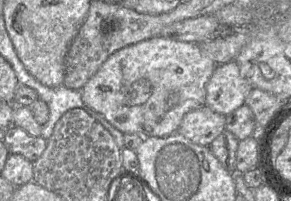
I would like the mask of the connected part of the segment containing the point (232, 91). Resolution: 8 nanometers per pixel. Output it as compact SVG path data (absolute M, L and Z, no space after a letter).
M233 60L217 64L206 84L205 105L214 112L227 116L243 104L252 86L241 75L238 64Z

